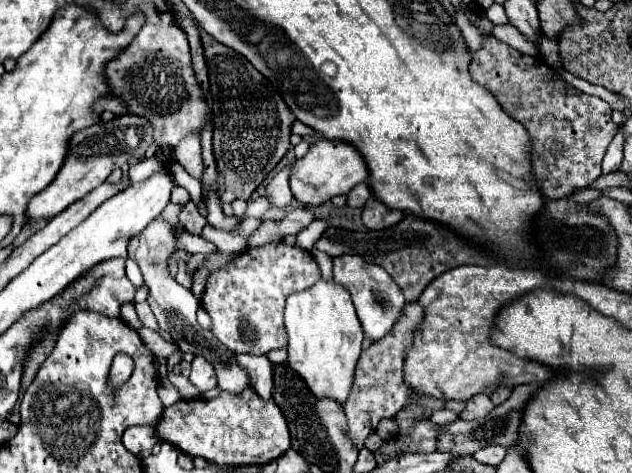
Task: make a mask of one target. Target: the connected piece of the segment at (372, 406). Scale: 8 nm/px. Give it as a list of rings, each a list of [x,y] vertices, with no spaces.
[[[410,301],[404,307],[404,317],[394,325],[392,333],[386,335],[382,341],[370,345],[358,359],[352,393],[348,401],[342,403],[344,415],[348,419],[348,433],[352,443],[358,449],[364,449],[364,439],[376,431],[376,425],[384,417],[394,417],[408,401],[410,387],[404,381],[404,353],[412,347],[414,335],[424,319],[424,307],[418,301]]]

